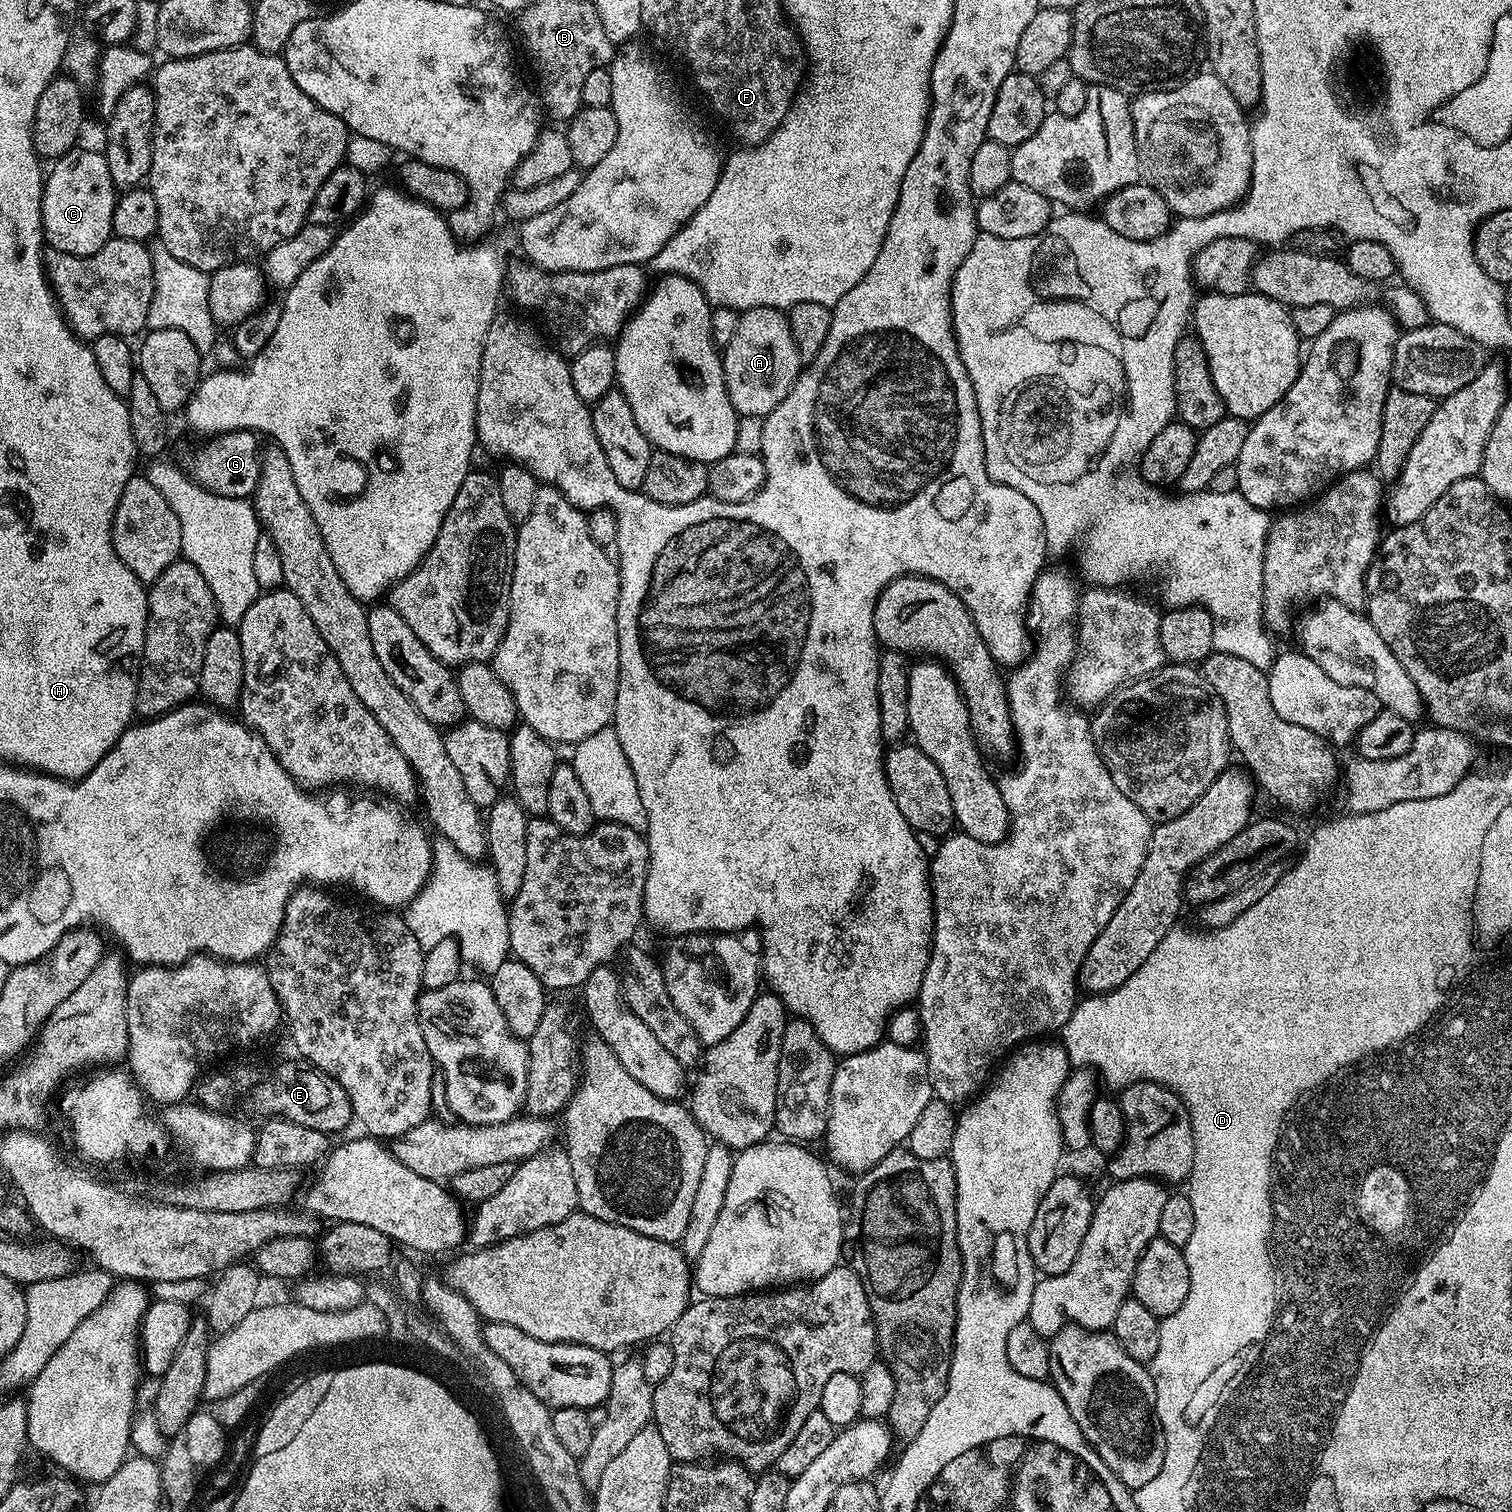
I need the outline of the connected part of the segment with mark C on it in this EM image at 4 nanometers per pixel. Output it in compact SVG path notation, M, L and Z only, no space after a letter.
M77 146L51 165L44 182L42 194L42 226L47 247L53 252L89 256L98 254L108 240L113 239L112 219L114 206L118 199L116 183L110 178L110 166L106 162L103 151Z

